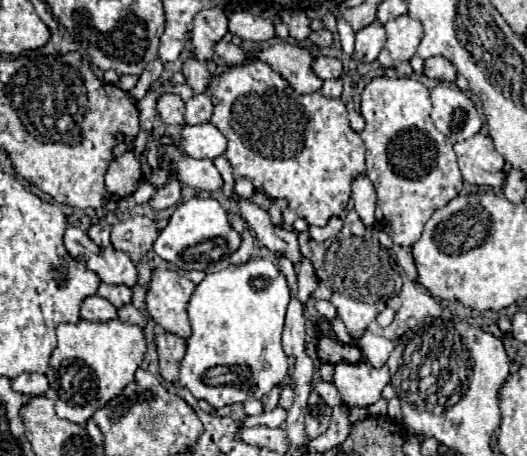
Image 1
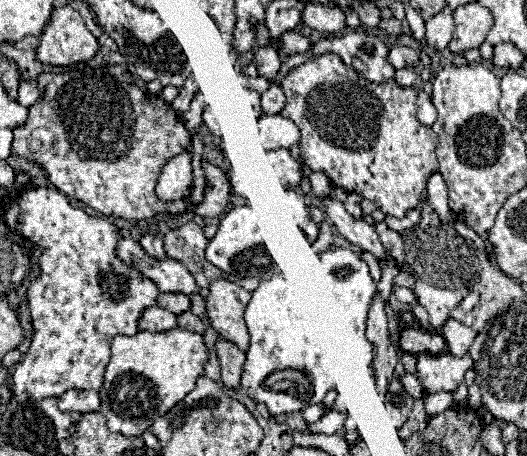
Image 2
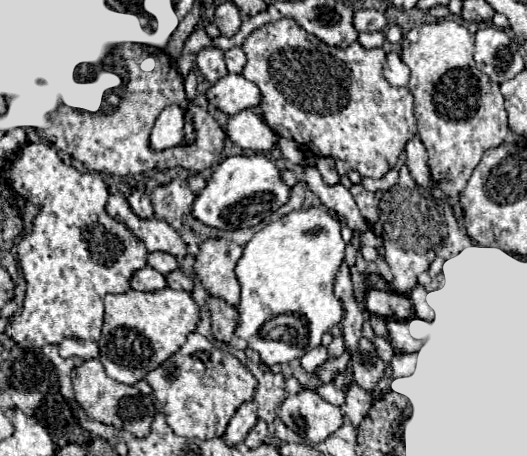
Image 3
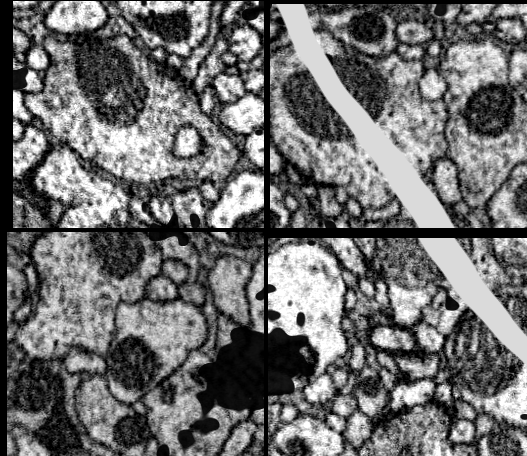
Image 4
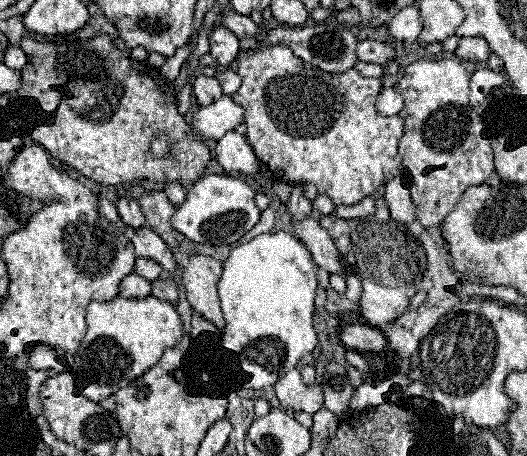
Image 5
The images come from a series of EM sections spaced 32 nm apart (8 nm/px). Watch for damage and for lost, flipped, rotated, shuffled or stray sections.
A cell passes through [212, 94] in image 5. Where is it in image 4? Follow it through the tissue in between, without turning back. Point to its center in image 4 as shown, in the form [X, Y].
[230, 87]

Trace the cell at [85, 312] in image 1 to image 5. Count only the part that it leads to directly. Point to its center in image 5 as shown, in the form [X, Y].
[133, 287]

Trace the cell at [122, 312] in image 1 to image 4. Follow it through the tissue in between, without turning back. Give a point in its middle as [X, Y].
[191, 292]

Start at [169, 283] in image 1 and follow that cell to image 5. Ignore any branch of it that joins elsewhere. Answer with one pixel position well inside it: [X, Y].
[201, 281]

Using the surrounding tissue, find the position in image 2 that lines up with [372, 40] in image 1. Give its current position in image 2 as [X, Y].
[443, 28]

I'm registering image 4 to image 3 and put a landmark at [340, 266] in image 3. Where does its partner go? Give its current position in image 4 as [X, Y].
[341, 302]

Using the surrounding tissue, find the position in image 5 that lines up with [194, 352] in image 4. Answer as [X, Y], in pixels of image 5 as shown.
[169, 349]

